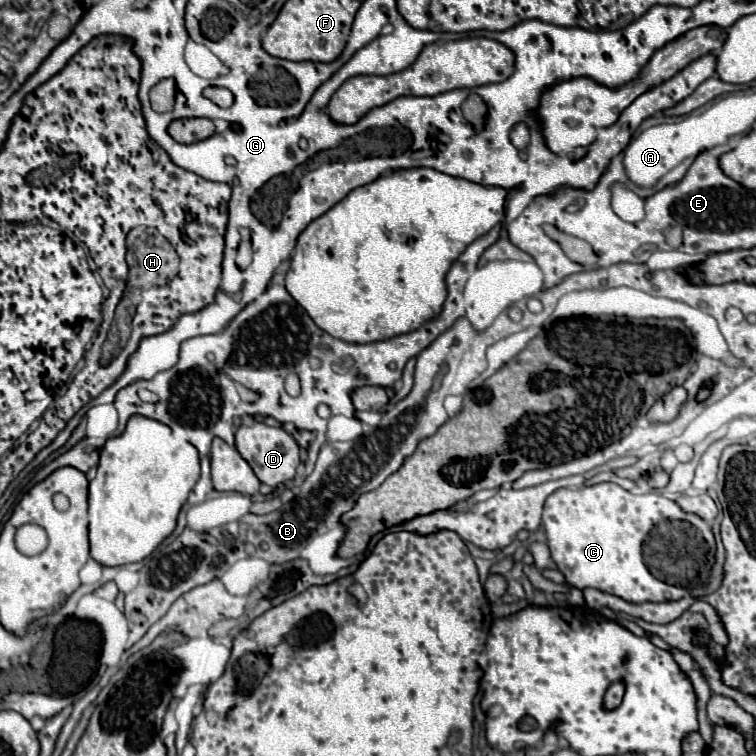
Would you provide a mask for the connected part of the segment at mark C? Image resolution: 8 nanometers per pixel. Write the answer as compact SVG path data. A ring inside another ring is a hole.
M610 482L582 486L578 490L560 488L546 500L542 524L552 560L564 574L568 588L596 588L632 604L672 600L670 586L688 588L696 582L706 582L714 564L716 542L710 526L702 518L682 512L676 502L654 492L636 496Z

